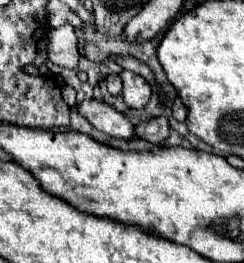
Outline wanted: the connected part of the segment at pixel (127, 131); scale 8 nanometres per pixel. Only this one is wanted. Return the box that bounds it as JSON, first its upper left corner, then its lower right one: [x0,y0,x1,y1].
[77,99,137,141]

